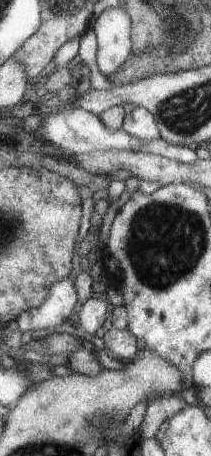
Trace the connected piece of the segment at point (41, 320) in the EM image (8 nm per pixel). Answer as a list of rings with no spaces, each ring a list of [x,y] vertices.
[[[69,277],[51,286],[47,299],[39,306],[24,311],[16,320],[22,333],[27,330],[52,328],[68,319],[76,301],[75,286]]]

